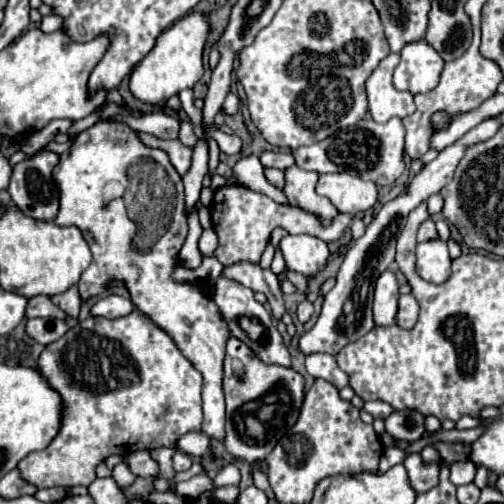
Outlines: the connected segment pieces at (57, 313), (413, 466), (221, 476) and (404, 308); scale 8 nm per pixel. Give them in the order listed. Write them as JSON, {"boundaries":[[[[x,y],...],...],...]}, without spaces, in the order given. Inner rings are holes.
{"boundaries":[[[[37,295],[35,299],[29,299],[25,313],[27,313],[27,317],[51,317],[51,319],[63,319],[63,321],[69,319],[67,313],[63,309],[55,307],[47,295]]],[[[411,453],[403,465],[405,465],[409,479],[411,479],[411,485],[417,493],[425,493],[437,485],[439,463],[425,463],[419,453]]],[[[225,465],[213,479],[215,487],[227,487],[227,485],[237,485],[237,483],[239,483],[239,469],[235,465]]],[[[407,293],[399,297],[399,313],[397,313],[397,325],[403,329],[411,329],[417,323],[419,317],[419,303],[417,299]]]]}

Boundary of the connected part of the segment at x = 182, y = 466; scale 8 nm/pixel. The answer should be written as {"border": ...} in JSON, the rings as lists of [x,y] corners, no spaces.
{"border":[[[177,451],[175,455],[173,455],[173,467],[175,467],[175,471],[187,471],[187,469],[191,469],[191,457],[187,455],[187,453],[183,453],[183,451]]]}

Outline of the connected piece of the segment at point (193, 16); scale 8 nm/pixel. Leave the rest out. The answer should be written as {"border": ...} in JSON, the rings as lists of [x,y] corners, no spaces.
{"border":[[[191,11],[189,15],[173,23],[167,31],[163,31],[157,37],[155,47],[133,71],[131,81],[129,81],[131,93],[147,105],[161,105],[171,95],[187,87],[193,87],[203,75],[203,49],[205,49],[209,31],[211,31],[209,15],[199,13],[199,11]]]}

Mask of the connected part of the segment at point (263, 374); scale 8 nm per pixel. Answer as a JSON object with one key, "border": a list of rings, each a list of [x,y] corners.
{"border":[[[231,337],[227,341],[227,355],[225,355],[225,377],[223,377],[223,393],[227,403],[227,419],[225,419],[225,437],[223,447],[237,459],[247,461],[249,465],[257,465],[257,461],[265,459],[275,443],[297,423],[299,407],[303,405],[303,391],[305,391],[305,377],[295,371],[293,367],[283,365],[269,365],[263,363],[243,341]]]}

